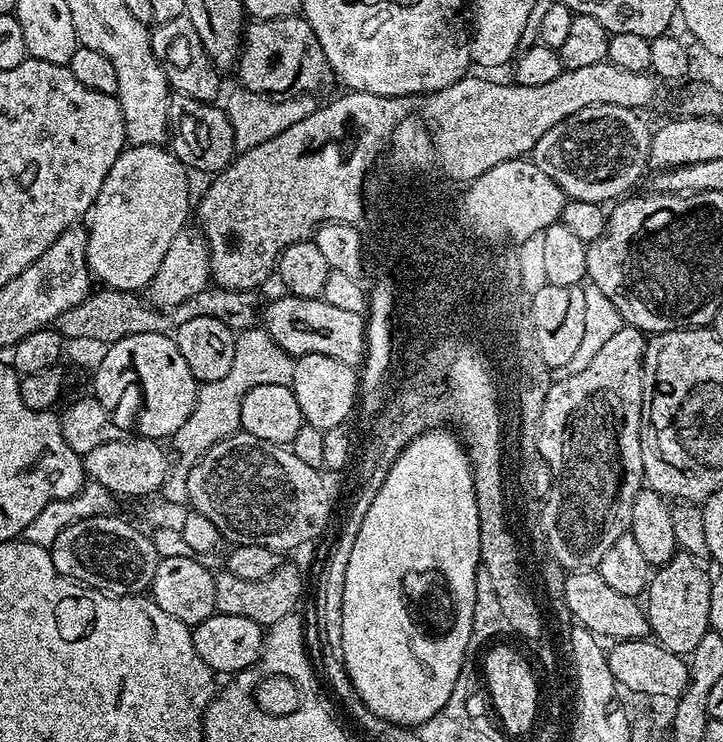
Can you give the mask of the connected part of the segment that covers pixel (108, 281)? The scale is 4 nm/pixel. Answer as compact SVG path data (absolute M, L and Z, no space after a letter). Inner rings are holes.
M138 144L125 147L124 151L120 153L120 156L114 162L114 166L110 166L110 174L106 174L106 182L102 182L102 190L98 194L95 204L92 205L90 213L92 224L90 223L88 228L88 271L92 273L99 283L101 280L101 285L123 293L136 294L147 289L148 284L158 270L158 266L162 266L162 258L166 258L166 250L170 250L170 242L178 233L185 231L187 224L184 223L188 220L188 175L190 175L190 172L185 164L181 162L178 156L172 155L171 151L164 146Z

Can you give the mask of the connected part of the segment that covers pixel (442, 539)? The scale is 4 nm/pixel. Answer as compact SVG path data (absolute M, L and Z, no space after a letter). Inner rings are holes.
M429 430L422 431L420 435L415 435L413 439L399 451L399 455L387 466L387 472L384 474L384 480L381 481L377 493L374 495L373 501L370 502L370 508L366 512L366 516L362 520L361 529L358 530L358 536L354 539L354 548L350 553L350 560L346 567L345 589L342 595L342 628L338 635L338 651L344 662L346 671L348 671L350 682L353 683L354 690L358 692L358 697L362 702L378 716L378 718L389 720L390 723L403 726L421 726L428 719L432 718L436 711L445 706L446 700L450 697L450 692L454 688L455 682L458 680L459 671L464 668L463 658L469 650L470 634L472 633L472 623L474 622L474 602L476 601L476 573L481 571L480 562L480 539L478 538L478 508L476 506L476 491L474 490L474 482L472 481L472 461L468 459L468 453L461 443L459 435L446 432L448 430Z

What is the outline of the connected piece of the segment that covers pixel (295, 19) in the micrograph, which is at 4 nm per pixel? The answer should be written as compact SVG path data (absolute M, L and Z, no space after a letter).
M303 15L287 16L277 20L264 20L264 28L255 22L249 23L246 28L246 39L242 44L242 53L238 61L240 68L239 82L245 89L261 94L280 94L284 84L280 80L268 80L277 72L280 76L288 76L291 72L308 72L308 80L300 84L299 91L304 94L316 94L316 91L330 80L328 59Z

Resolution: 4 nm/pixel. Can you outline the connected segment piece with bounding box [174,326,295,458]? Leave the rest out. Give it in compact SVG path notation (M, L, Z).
M253 326L250 329L241 331L236 338L234 363L230 366L230 374L226 374L226 378L218 378L218 382L203 385L197 391L196 405L190 414L190 418L186 418L186 422L182 422L182 426L174 433L177 450L184 456L192 456L191 458L203 456L207 448L214 446L222 438L232 435L233 432L240 428L242 398L251 388L254 386L266 386L267 384L291 385L294 378L294 366L295 359L289 356L286 350L282 350L282 346L278 346L278 342L274 342L274 338L270 338L270 334L265 332L263 327Z

